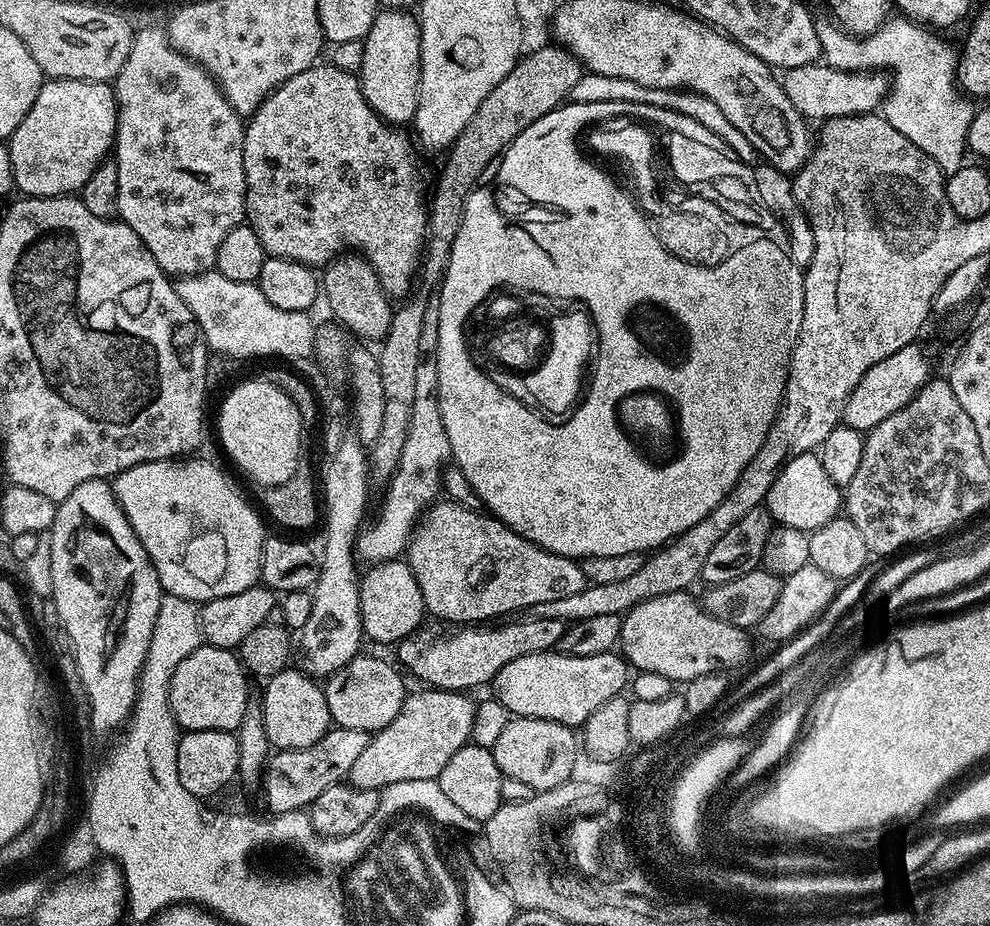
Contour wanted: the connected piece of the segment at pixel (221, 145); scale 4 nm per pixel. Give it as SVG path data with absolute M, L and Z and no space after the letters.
M146 26L135 33L130 46L130 54L126 54L126 62L122 62L122 70L114 81L116 93L116 138L114 141L114 159L118 166L118 210L116 216L142 238L146 250L158 262L163 272L169 277L183 278L200 276L204 272L215 269L218 258L218 246L222 246L222 238L229 228L236 228L245 223L246 210L246 170L244 169L244 125L245 121L236 113L234 106L224 97L224 91L216 84L216 79L201 64L184 56L168 41L168 33L160 26Z

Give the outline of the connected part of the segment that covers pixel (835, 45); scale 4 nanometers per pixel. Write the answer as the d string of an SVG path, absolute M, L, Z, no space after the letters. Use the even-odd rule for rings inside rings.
M907 18L896 19L889 19L879 31L865 38L846 34L843 28L832 22L817 23L823 63L839 72L887 70L890 87L884 98L882 114L888 119L888 124L894 126L898 134L906 134L922 154L934 158L941 172L954 173L965 167L968 131L974 115L973 101L965 98L958 87L957 49L952 49L940 34L932 34L936 36L929 40L920 40L921 25Z

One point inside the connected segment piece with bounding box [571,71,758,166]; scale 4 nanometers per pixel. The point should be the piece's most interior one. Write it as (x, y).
(592, 87)

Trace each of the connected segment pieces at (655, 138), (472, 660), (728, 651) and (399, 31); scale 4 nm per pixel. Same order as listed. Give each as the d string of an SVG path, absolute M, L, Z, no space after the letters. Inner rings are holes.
M619 113L611 117L600 117L583 127L578 150L585 162L597 171L613 177L616 186L630 190L634 186L632 178L624 172L648 174L652 172L652 182L658 190L667 189L670 178L670 149L664 144L667 127L651 124L636 114Z
M537 616L527 618L528 620L520 619L524 618L512 618L491 626L460 626L452 630L445 640L440 636L417 635L400 641L395 649L395 659L401 669L409 668L421 680L421 685L441 688L444 692L467 693L472 690L468 688L476 688L479 684L491 685L498 670L502 670L506 662L514 662L514 658L553 651L566 627L563 620ZM508 622L509 624L504 624Z
M685 590L650 598L624 613L619 651L636 672L653 672L673 682L687 682L717 671L719 664L740 664L748 652L749 633L704 611L701 601Z
M381 10L374 18L374 26L370 26L367 36L363 39L364 57L362 70L358 73L360 88L364 91L366 102L370 102L382 119L393 126L408 126L416 119L418 94L420 93L420 22L408 10Z

